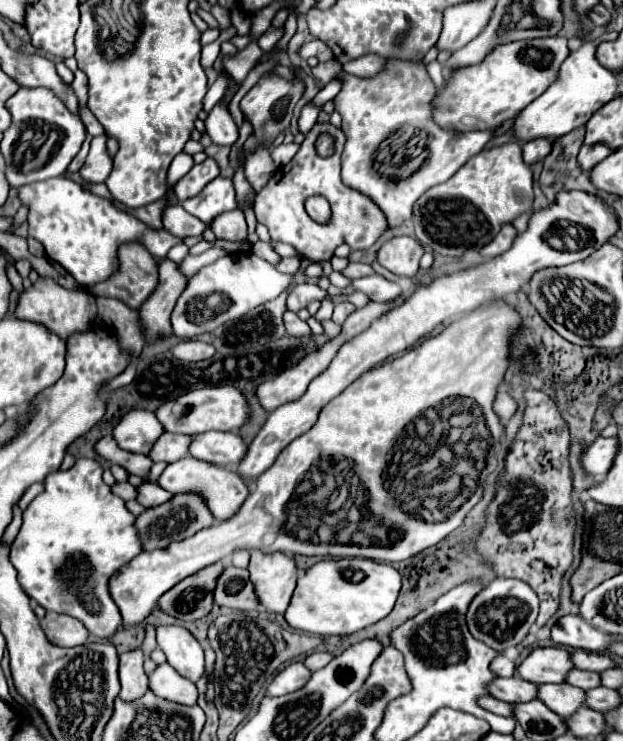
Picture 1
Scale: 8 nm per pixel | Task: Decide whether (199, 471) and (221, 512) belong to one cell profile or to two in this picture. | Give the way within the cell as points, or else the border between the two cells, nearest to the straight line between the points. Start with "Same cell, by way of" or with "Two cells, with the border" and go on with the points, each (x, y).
Same cell, by way of (216, 492)

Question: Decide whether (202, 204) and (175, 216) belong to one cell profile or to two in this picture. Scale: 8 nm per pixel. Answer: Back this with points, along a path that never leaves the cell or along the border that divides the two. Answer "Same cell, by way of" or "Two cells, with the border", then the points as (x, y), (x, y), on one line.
Two cells, with the border (181, 203), (181, 207), (188, 214), (199, 218), (208, 226)

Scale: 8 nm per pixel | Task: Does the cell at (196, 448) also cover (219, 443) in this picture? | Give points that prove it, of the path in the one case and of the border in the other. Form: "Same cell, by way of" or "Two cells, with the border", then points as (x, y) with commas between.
Same cell, by way of (209, 441)

